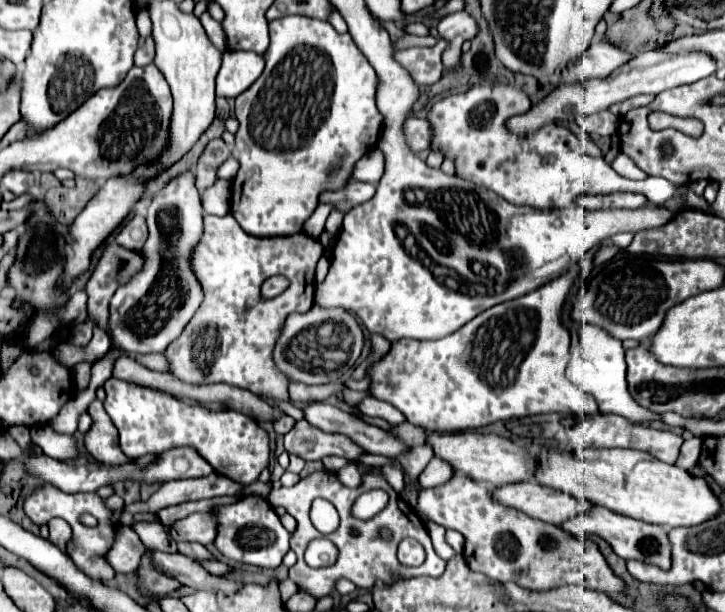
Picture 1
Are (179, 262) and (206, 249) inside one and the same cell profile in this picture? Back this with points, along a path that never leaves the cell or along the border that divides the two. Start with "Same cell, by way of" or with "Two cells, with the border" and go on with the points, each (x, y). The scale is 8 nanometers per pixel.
Two cells, with the border (203, 295), (201, 285), (197, 282), (191, 270), (190, 259), (191, 252), (193, 252), (193, 248), (201, 239), (203, 233), (204, 215)

